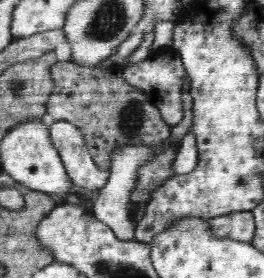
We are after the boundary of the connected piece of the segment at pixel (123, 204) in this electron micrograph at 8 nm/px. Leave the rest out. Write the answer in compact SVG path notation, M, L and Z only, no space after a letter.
M121 145L115 147L117 151L113 151L111 155L110 176L107 183L101 189L87 189L79 187L73 183L71 193L73 200L91 205L94 216L108 225L121 241L135 240L135 224L131 223L131 189L135 189L135 179L139 165L143 165L151 158L151 148L143 145Z

